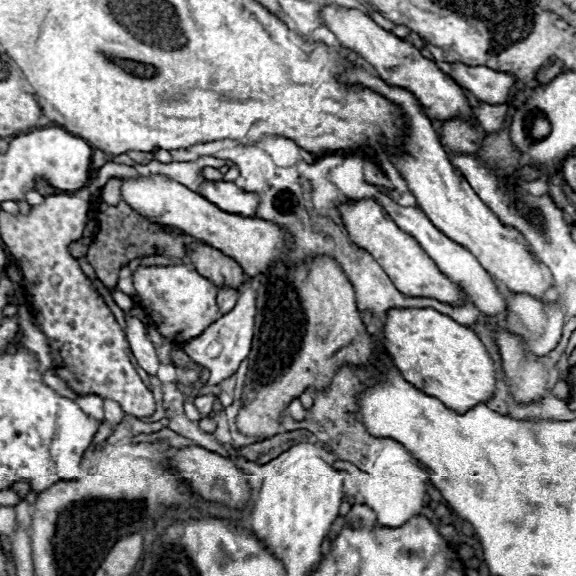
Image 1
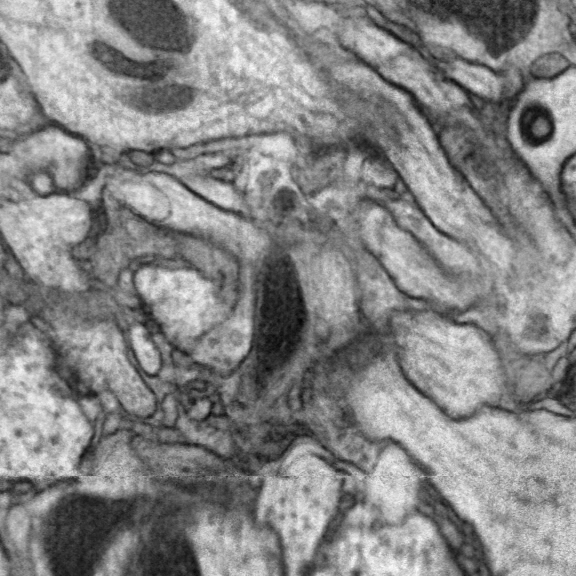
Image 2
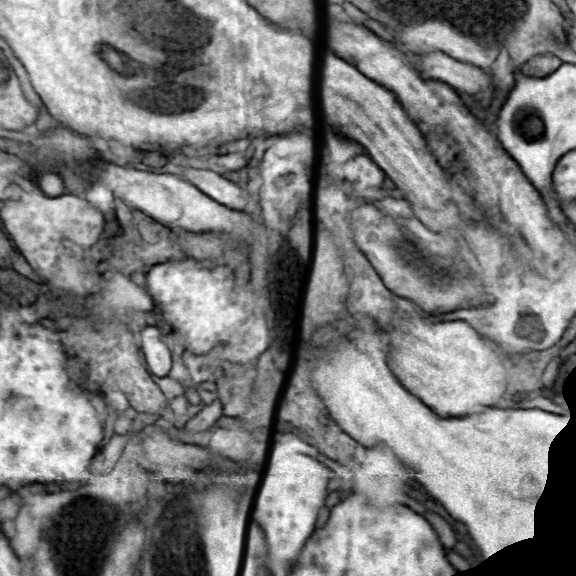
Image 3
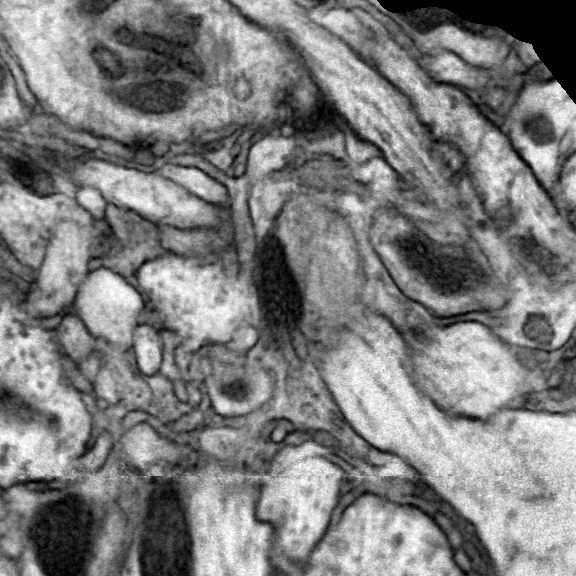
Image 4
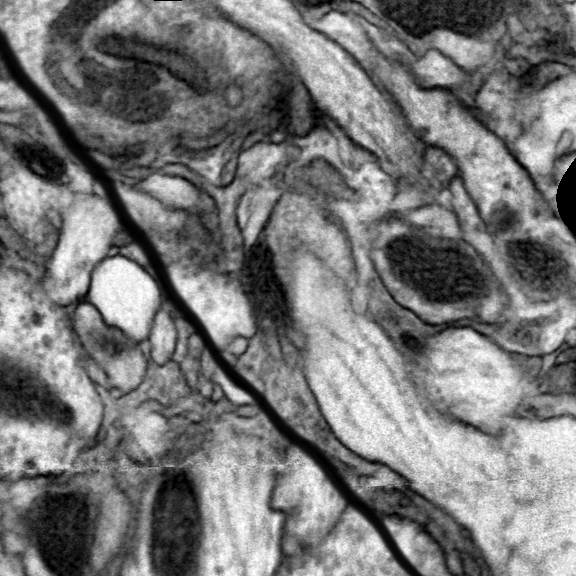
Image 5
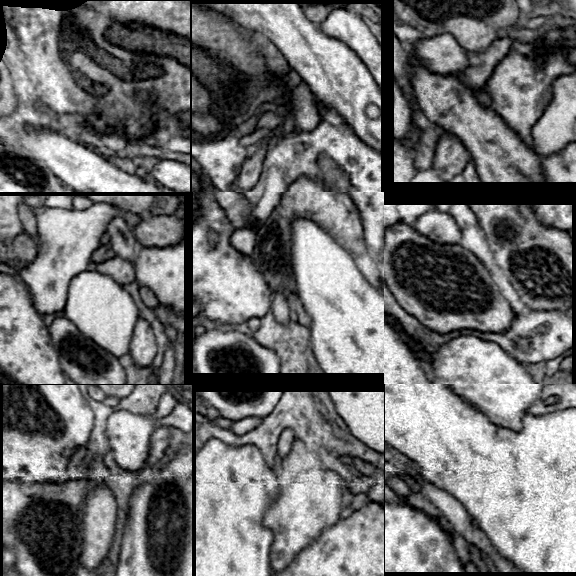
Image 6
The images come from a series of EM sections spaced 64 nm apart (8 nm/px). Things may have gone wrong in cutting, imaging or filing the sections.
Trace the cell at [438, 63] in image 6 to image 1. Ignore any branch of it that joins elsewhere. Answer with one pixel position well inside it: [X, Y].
[490, 87]

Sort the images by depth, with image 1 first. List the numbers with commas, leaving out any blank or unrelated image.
1, 2, 3, 4, 5, 6

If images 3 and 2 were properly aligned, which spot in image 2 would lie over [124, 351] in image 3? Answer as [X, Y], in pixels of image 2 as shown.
[114, 350]

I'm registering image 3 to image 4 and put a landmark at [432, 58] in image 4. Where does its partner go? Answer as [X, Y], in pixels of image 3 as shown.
[416, 56]

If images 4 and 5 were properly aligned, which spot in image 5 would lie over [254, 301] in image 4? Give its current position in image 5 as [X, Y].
[243, 310]

